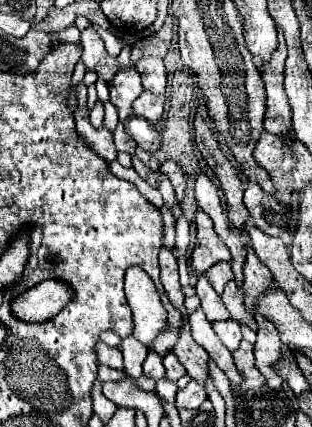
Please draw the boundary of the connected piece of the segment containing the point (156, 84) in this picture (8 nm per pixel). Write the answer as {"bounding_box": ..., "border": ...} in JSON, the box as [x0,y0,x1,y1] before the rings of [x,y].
{"bounding_box":[135,57,167,95],"border":[[[143,57],[135,63],[135,69],[139,71],[141,79],[143,79],[143,89],[155,93],[155,95],[163,95],[165,93],[165,83],[167,83],[167,75],[165,75],[165,65],[163,59],[157,57]]]}

